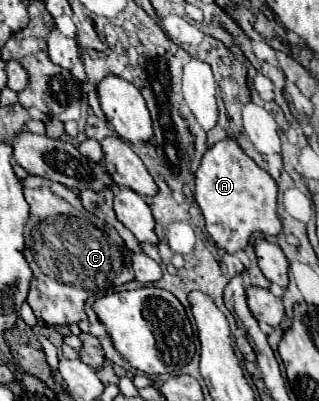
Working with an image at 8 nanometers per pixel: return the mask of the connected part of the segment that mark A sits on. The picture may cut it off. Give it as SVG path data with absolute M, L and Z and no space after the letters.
M232 138L208 148L196 170L194 196L206 220L206 232L220 248L232 254L244 250L252 234L278 234L282 230L282 222L276 214L276 194L278 186L270 174L260 170Z

